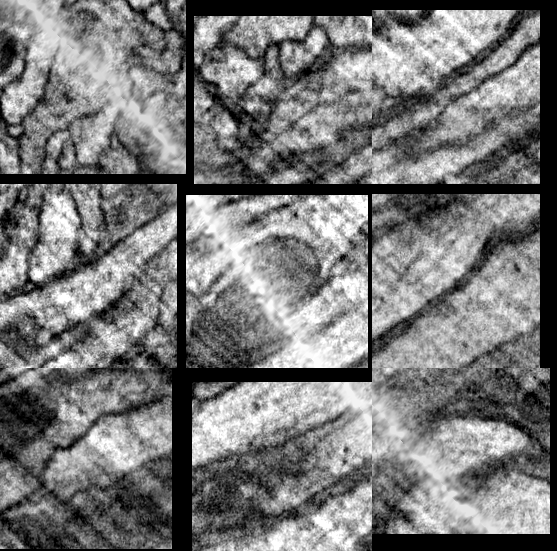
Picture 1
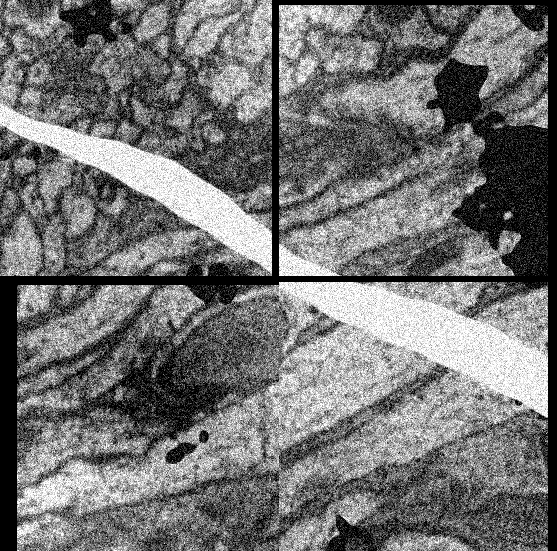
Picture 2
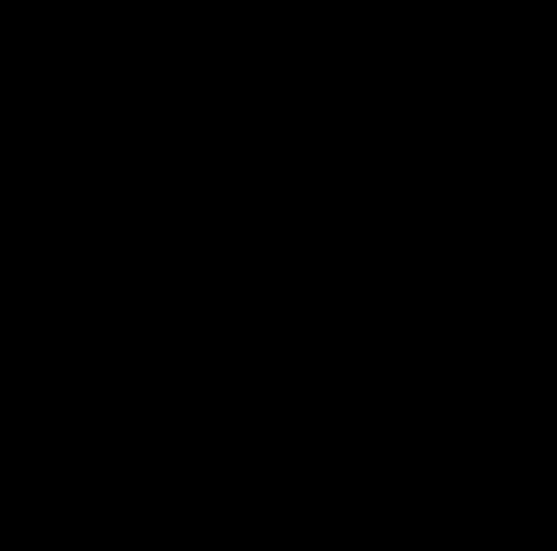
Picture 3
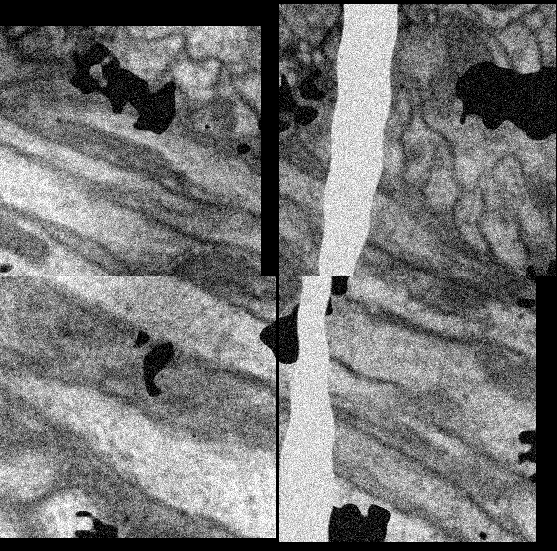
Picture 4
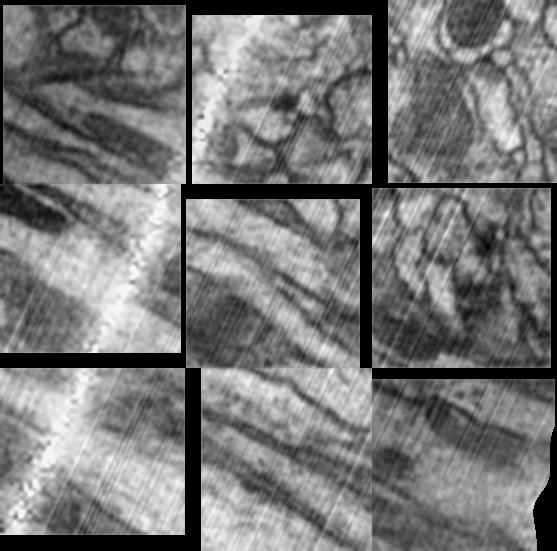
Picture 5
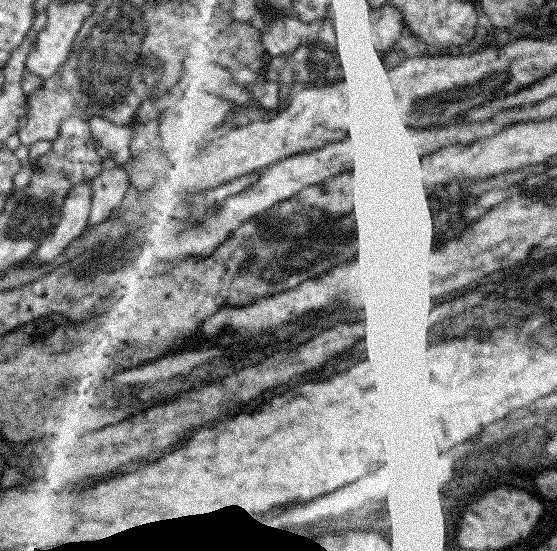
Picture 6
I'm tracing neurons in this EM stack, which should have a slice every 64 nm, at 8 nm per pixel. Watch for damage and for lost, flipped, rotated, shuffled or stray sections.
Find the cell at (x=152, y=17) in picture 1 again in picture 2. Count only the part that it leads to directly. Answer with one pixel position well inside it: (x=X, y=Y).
(x=160, y=45)

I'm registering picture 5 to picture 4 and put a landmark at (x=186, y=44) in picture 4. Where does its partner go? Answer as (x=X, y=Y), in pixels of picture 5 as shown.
(x=206, y=52)

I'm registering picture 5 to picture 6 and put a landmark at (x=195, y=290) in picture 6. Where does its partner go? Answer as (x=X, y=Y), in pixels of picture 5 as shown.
(x=322, y=371)

